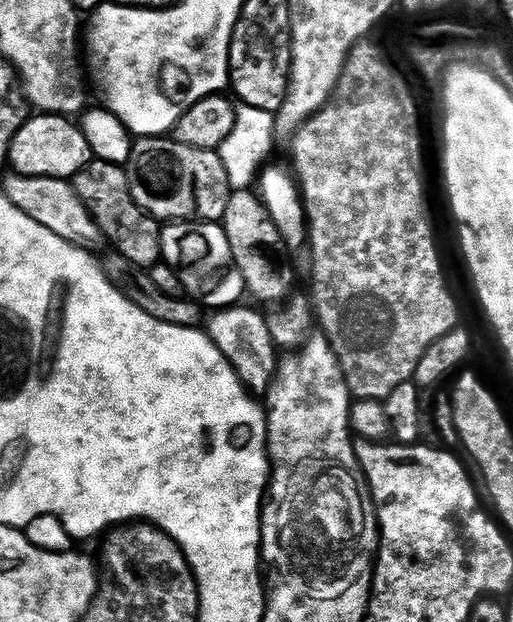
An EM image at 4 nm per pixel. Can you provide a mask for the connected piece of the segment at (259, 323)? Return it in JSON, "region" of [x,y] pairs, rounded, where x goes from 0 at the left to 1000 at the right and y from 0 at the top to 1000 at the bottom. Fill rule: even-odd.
{"region":[[[446,494],[415,502],[405,516],[405,543],[421,553],[425,564],[458,590],[462,603],[493,633],[515,635],[530,624],[542,598],[542,563],[517,516],[517,505],[497,503],[491,497]]]}

